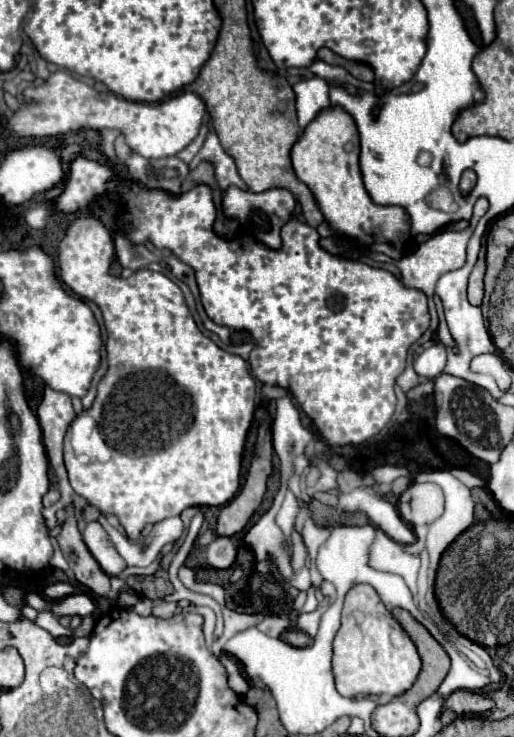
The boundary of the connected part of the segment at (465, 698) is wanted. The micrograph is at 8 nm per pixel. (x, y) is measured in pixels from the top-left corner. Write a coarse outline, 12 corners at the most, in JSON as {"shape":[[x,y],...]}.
{"shape":[[460,690],[446,700],[446,708],[460,716],[492,710],[494,700]]}

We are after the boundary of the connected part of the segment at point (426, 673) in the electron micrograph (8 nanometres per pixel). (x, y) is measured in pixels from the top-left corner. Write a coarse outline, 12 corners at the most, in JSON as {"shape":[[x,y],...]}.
{"shape":[[406,610],[392,616],[422,658],[414,688],[400,696],[416,708],[450,670],[446,650]]}

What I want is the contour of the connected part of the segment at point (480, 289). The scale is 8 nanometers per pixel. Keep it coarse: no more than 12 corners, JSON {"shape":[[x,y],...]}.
{"shape":[[484,248],[470,274],[468,300],[480,306],[484,296]]}

